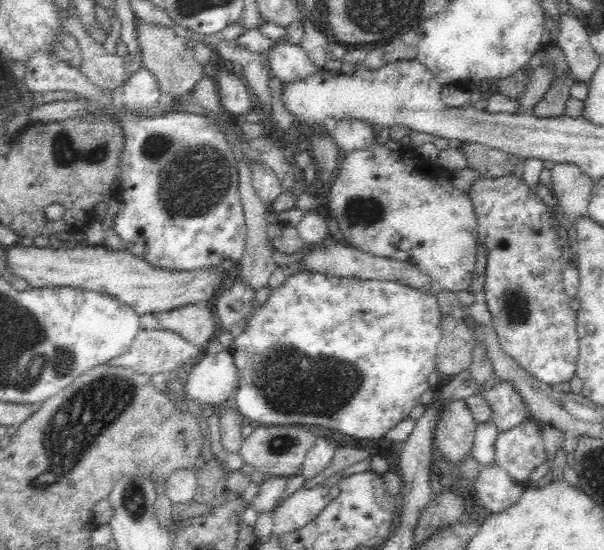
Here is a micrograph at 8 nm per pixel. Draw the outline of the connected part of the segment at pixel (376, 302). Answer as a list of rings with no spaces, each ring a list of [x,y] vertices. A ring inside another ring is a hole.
[[[298,271],[279,276],[270,298],[256,309],[248,320],[245,330],[238,336],[231,347],[232,359],[238,375],[238,391],[231,399],[232,406],[238,413],[252,422],[261,425],[295,425],[310,426],[320,424],[324,428],[337,430],[346,436],[378,440],[396,426],[398,422],[409,418],[412,410],[420,405],[420,398],[428,391],[428,376],[435,372],[437,347],[442,340],[440,326],[443,314],[440,313],[437,297],[434,292],[424,293],[416,288],[409,288],[391,280],[360,280],[346,277],[324,275],[320,272]]]

